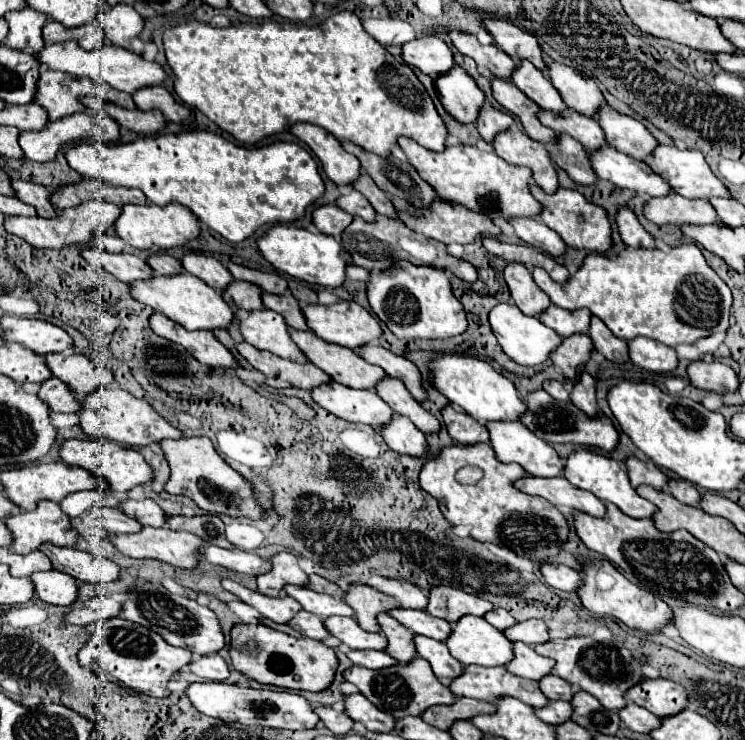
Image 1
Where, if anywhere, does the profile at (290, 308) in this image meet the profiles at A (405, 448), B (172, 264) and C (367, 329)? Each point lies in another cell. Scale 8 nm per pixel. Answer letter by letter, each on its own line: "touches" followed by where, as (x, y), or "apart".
A: apart
B: apart
C: touches (304, 318)

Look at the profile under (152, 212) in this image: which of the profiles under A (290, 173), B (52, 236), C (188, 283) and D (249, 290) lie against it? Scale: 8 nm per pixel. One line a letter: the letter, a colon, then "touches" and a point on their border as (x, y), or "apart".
A: touches (177, 203)
B: touches (116, 217)
C: apart
D: apart

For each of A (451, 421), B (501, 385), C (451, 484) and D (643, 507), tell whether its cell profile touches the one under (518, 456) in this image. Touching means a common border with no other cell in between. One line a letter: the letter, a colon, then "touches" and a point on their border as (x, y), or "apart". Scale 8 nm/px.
A: touches (487, 431)
B: touches (500, 420)
C: touches (505, 462)
D: touches (563, 467)

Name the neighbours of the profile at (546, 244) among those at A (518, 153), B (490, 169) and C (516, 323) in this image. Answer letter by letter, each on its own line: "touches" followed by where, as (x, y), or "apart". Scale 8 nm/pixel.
A: apart
B: touches (523, 216)
C: apart

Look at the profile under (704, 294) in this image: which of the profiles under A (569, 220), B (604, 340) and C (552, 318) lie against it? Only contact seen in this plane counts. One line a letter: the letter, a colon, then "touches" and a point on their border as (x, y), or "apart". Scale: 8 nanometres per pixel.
A: touches (599, 252)
B: touches (609, 328)
C: touches (572, 309)

